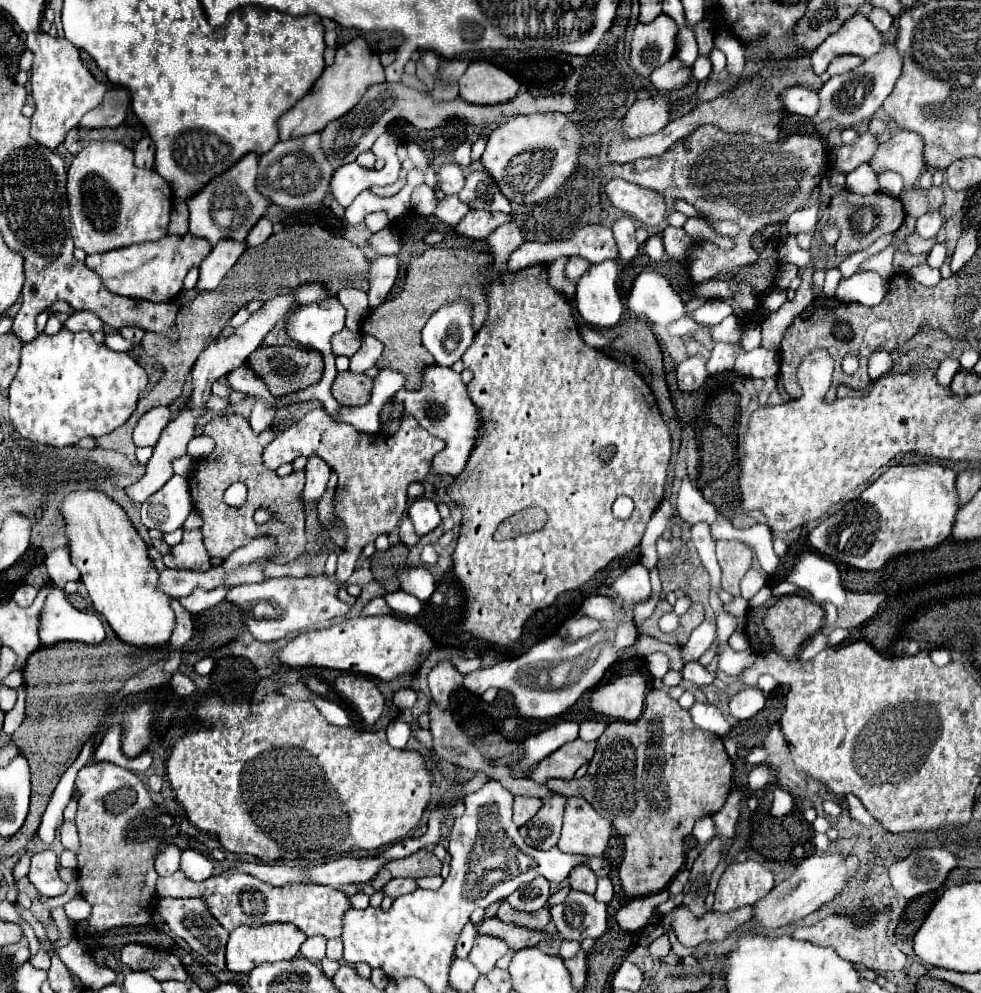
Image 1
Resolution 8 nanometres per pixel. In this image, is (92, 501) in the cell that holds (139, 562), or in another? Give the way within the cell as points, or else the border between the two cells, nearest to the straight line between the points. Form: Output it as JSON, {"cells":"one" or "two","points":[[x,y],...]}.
{"cells":"one","points":[[120,530]]}

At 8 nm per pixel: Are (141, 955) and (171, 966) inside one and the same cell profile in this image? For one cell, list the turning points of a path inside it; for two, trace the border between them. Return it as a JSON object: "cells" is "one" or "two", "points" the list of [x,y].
{"cells":"one","points":[[156,963]]}

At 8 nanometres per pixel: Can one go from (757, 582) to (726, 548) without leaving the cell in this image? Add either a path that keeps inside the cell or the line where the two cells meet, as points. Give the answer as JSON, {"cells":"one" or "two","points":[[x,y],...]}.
{"cells":"two","points":[[740,596],[740,582],[742,581],[742,578],[745,576],[745,573],[752,567]]}

